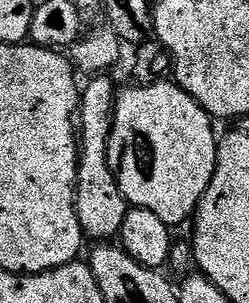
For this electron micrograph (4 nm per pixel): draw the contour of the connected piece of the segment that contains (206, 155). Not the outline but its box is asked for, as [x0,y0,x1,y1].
[109,80,219,227]

